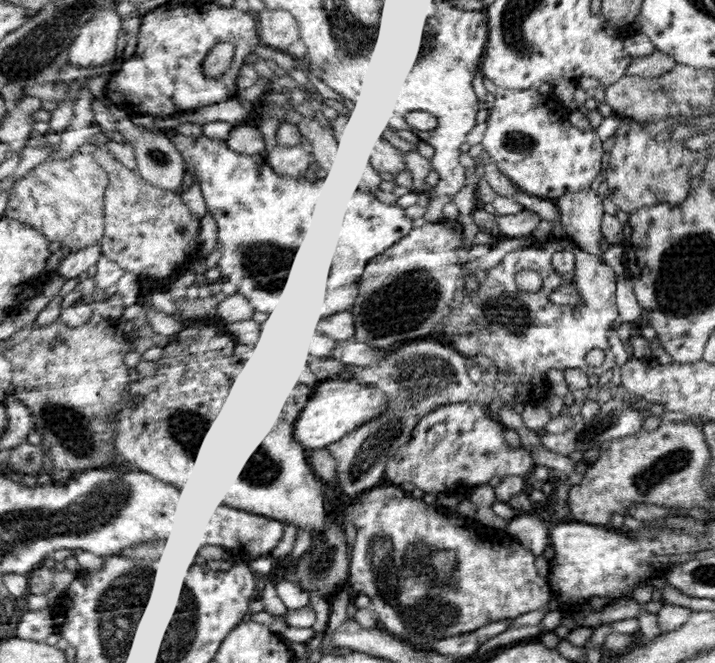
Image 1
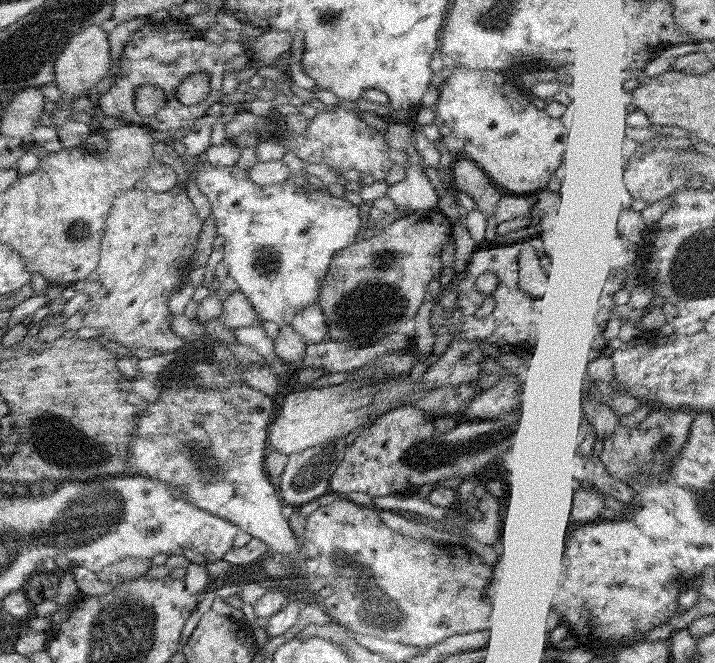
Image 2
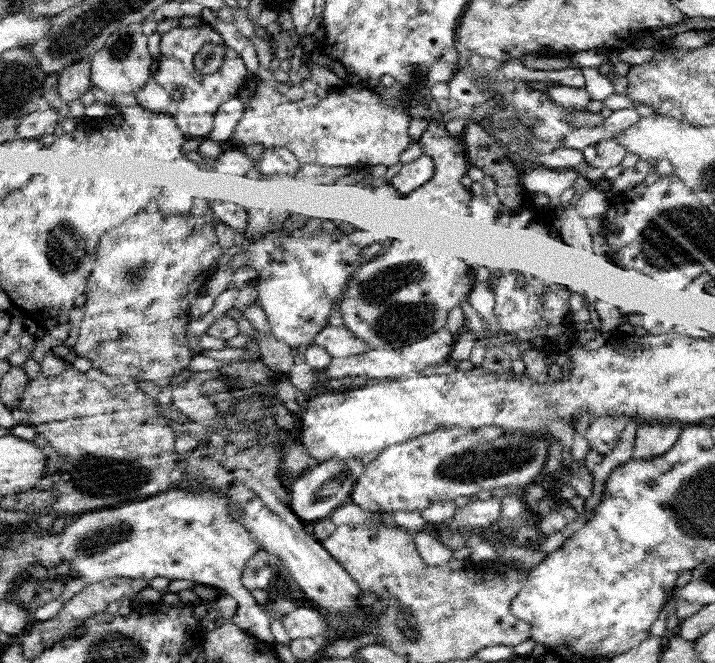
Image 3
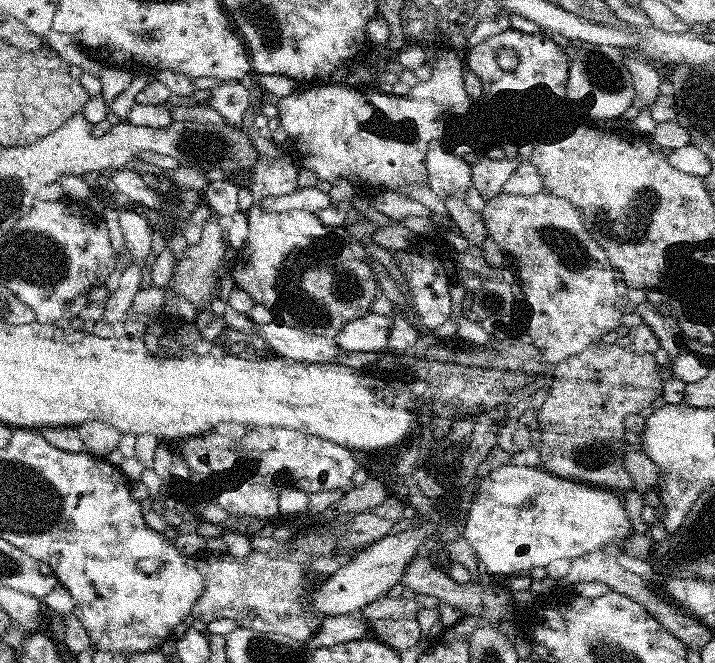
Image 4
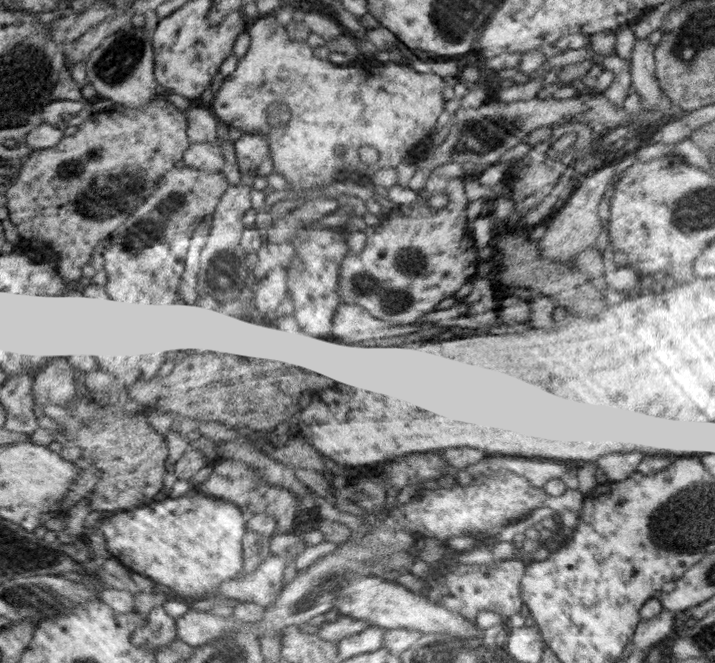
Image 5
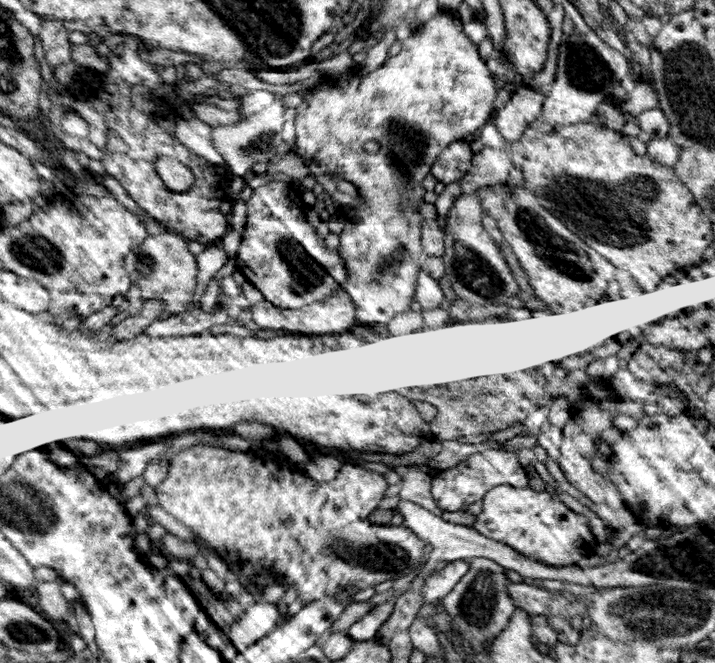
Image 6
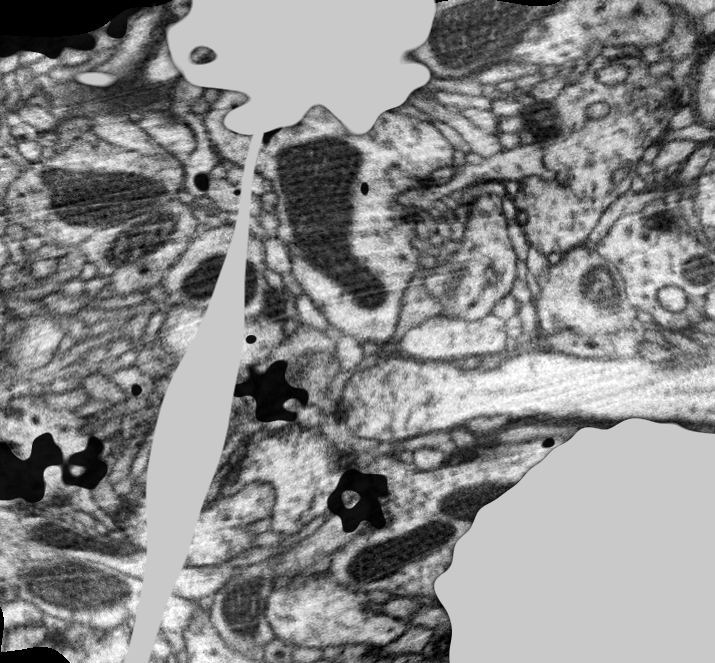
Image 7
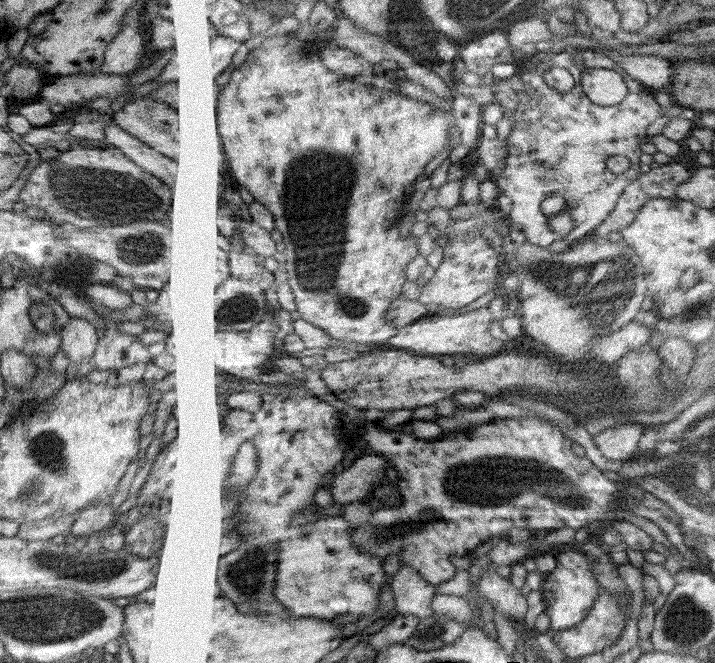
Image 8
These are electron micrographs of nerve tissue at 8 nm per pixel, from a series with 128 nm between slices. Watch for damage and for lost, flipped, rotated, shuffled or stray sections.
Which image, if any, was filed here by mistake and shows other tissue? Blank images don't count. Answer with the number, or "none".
none

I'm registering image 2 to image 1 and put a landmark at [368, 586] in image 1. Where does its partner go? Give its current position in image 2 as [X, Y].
[321, 582]

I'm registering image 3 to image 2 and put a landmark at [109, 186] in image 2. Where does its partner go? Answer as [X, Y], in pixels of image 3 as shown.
[107, 199]

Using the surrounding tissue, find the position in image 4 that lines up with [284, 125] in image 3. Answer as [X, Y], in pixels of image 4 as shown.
[431, 126]

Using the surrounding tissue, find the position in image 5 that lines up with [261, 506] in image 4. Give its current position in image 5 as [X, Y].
[448, 515]

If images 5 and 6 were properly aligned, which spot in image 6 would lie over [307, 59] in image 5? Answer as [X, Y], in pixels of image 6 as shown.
[410, 58]

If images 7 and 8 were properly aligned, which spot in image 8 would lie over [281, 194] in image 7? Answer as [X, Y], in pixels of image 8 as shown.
[288, 232]

